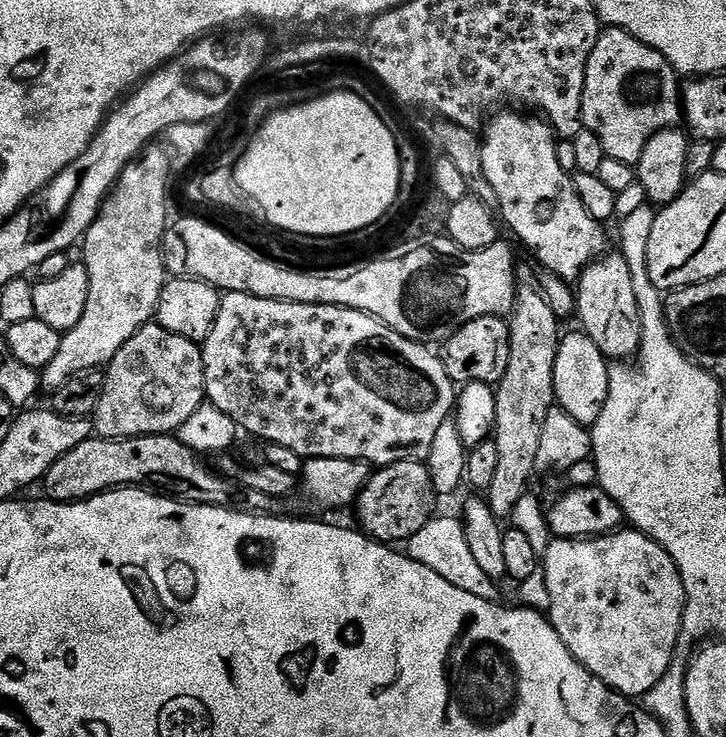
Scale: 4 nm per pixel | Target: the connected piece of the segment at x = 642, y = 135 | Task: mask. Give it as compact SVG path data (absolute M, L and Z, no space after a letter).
M608 28L601 31L598 42L586 62L586 82L582 90L580 119L587 131L598 134L598 142L602 142L605 156L618 158L618 162L635 166L640 163L642 150L646 150L646 142L650 142L654 134L677 127L681 123L681 81L677 72L670 66L670 62L666 62L666 58L662 58L658 50L646 46L621 28Z

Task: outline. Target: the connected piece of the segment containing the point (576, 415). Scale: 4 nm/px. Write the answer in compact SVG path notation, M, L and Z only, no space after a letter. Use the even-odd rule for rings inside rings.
M575 330L561 339L558 346L557 361L554 364L553 390L555 392L555 403L574 422L591 426L598 422L598 414L602 414L602 406L608 397L608 369L609 361L594 346L589 336L583 331Z

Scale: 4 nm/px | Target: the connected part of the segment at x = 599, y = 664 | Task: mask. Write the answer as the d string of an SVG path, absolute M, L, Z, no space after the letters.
M635 530L624 531L579 540L553 539L552 545L542 553L542 571L550 594L546 615L554 630L558 630L558 638L566 642L566 650L570 650L594 678L606 682L606 686L618 694L643 698L662 674L670 670L670 662L676 656L686 590L678 566L674 566L674 558L666 554L659 542Z

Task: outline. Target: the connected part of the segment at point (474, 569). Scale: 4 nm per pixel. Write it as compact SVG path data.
M433 515L426 522L426 526L422 526L422 530L418 530L418 534L414 534L406 541L406 555L414 562L422 562L422 566L430 566L430 570L434 570L434 574L446 578L446 582L458 586L458 590L466 590L477 598L495 601L501 599L500 592L496 589L499 588L497 581L491 580L484 573L474 559L474 553L470 551L470 545L466 542L463 519L456 517L455 520L452 516Z

